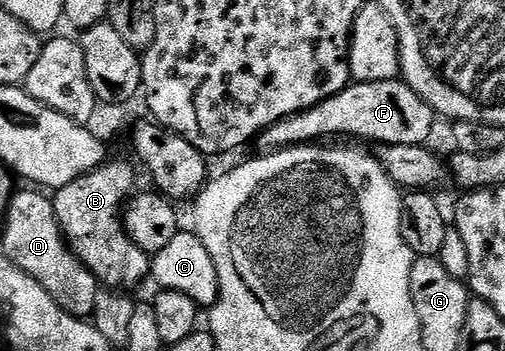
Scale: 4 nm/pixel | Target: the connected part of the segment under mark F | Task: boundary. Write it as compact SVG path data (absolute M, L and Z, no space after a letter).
M402 79L386 80L385 82L353 82L347 88L335 95L331 95L325 102L318 103L307 111L298 112L295 115L279 119L277 123L271 124L263 129L257 137L257 144L263 148L262 151L271 152L284 147L301 146L319 142L327 136L357 136L365 140L373 140L372 143L385 145L424 145L430 136L435 119L435 113L427 103L424 102L416 92Z

